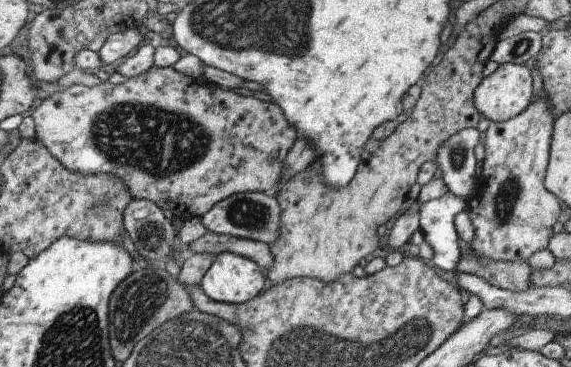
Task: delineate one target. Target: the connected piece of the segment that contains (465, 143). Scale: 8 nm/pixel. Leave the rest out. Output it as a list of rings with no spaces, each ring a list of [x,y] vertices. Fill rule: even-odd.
[[[466,128],[448,137],[436,151],[434,163],[440,169],[439,175],[454,197],[460,197],[470,205],[474,199],[478,177],[474,148],[482,141],[482,134],[476,128]]]

